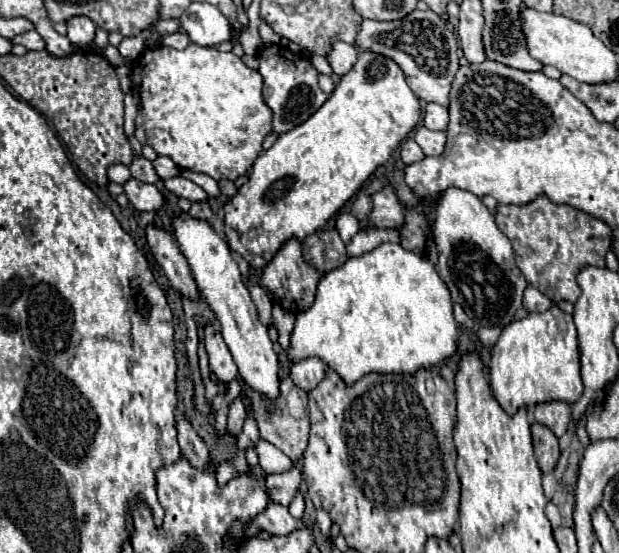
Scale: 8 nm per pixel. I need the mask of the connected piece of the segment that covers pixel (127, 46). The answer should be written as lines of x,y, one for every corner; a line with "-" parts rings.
144,30
140,36
134,36
132,40
122,40
116,48
118,48
118,52
124,56
124,58
128,58
128,60
136,60
140,54
142,54
142,50
144,50
144,40
150,36
150,32
148,30

